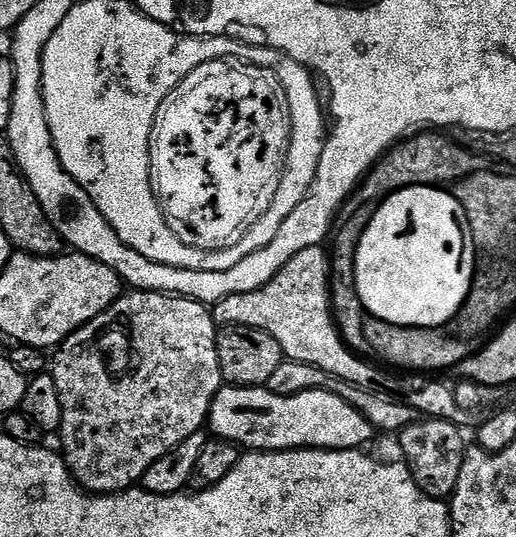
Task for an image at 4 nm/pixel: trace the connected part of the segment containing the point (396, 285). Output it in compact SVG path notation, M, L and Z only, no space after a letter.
M405 187L390 192L373 209L370 225L364 230L360 246L356 250L356 290L367 313L373 315L376 320L383 320L402 329L440 328L446 325L446 316L450 316L450 312L458 308L458 300L462 300L463 294L466 293L466 284L470 284L470 236L466 233L466 220L462 220L462 212L458 212L458 204L454 204L454 200L446 200L446 196L438 196L438 192L410 192Z

